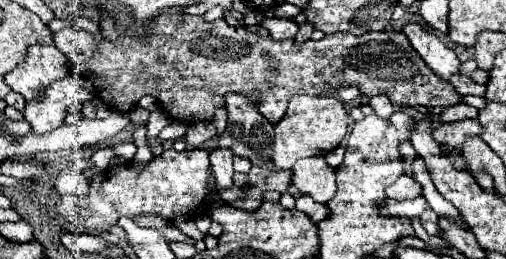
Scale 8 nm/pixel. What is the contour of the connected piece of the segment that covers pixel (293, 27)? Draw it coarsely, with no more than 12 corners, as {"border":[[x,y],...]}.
{"border":[[264,19],[272,39],[294,37],[298,25],[290,19]]}

